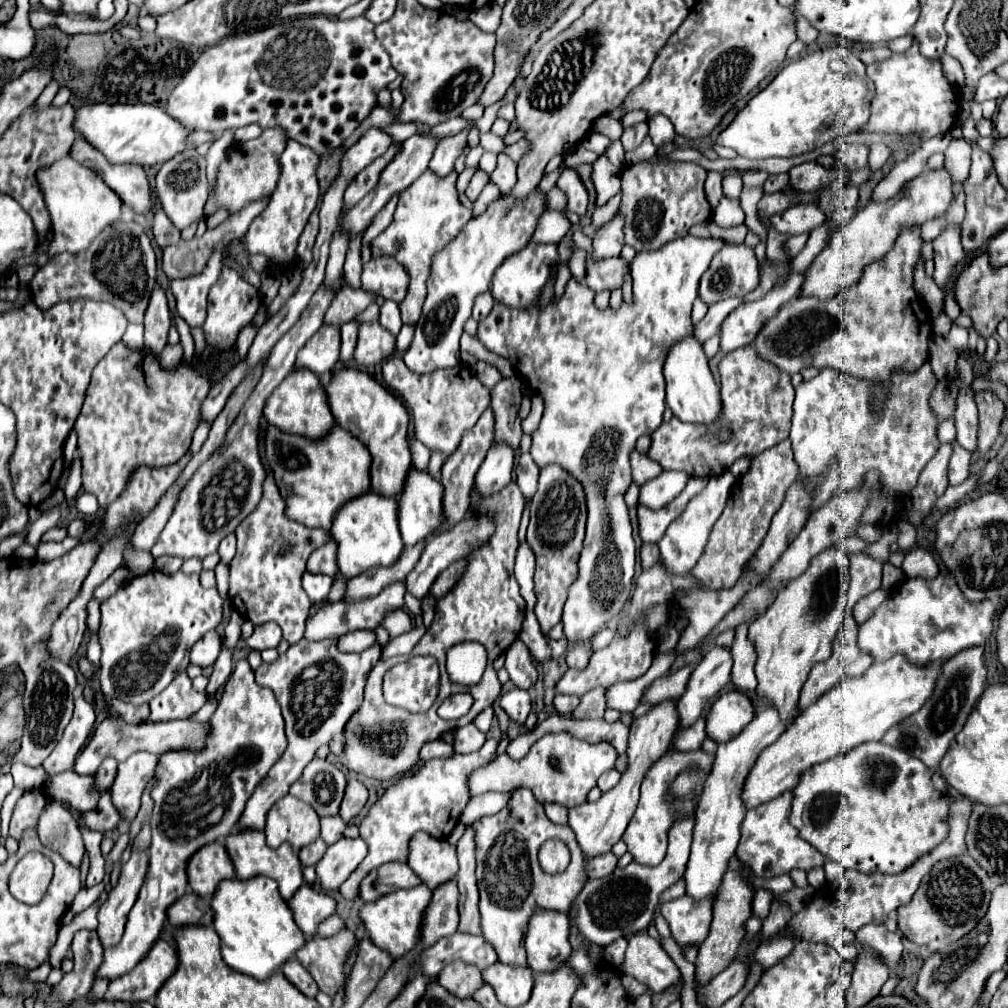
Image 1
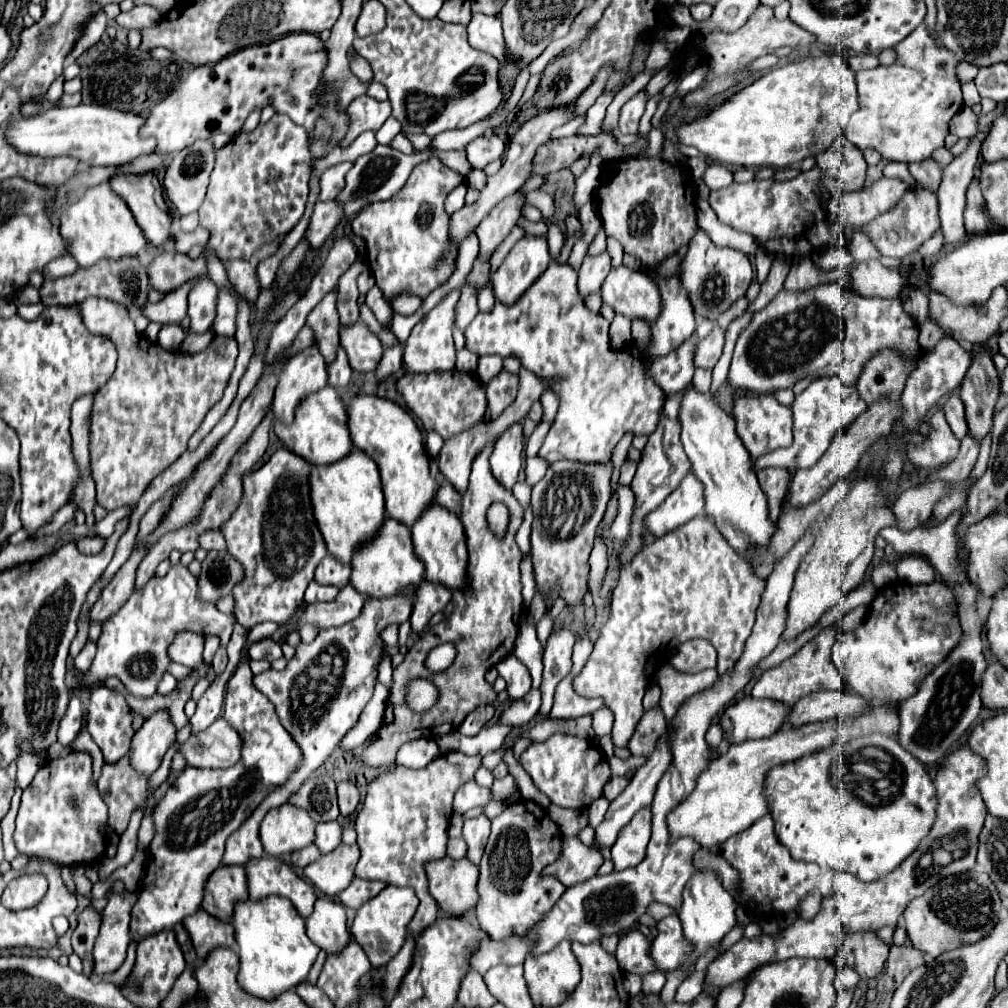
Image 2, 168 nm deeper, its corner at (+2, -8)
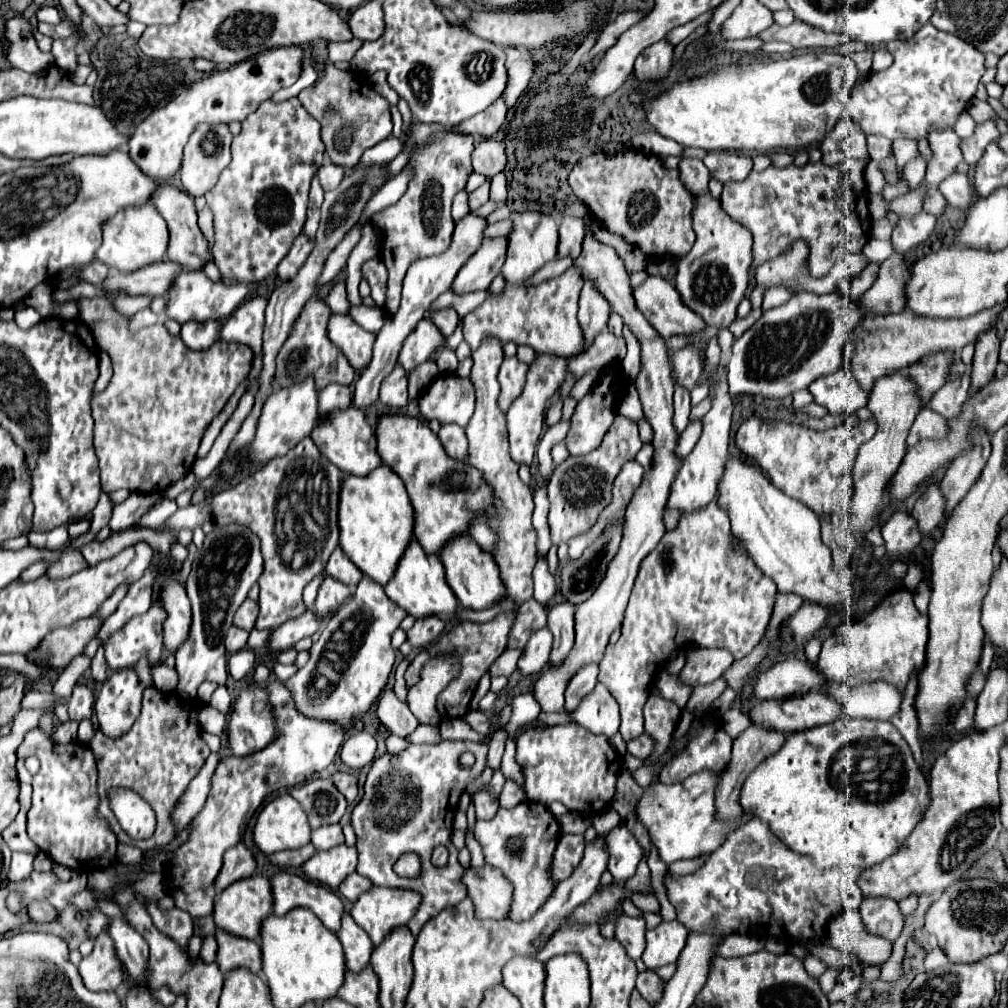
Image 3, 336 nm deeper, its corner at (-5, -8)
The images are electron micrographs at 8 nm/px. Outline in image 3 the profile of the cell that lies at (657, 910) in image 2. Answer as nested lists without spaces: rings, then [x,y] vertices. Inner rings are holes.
[[[634,895],[632,897],[632,903],[642,911],[642,913],[648,913],[648,911],[660,911],[660,905],[658,905],[658,899],[654,895]]]

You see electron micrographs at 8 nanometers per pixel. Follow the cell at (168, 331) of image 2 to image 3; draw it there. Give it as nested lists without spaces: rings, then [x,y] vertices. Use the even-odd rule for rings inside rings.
[[[188,321],[182,325],[180,339],[186,343],[188,349],[200,351],[212,347],[214,341],[218,341],[218,331],[222,329],[222,321]]]

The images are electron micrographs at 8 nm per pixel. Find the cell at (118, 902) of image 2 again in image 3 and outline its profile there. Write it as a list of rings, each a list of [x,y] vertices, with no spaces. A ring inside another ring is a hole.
[[[106,933],[96,937],[94,951],[82,959],[78,971],[90,991],[118,989],[122,983],[122,969],[114,951],[114,941]]]

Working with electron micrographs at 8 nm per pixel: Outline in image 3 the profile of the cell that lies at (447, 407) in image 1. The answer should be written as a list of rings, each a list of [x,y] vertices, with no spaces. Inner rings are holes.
[[[440,375],[418,399],[422,417],[436,417],[442,425],[456,423],[466,427],[474,413],[474,389],[470,379]]]

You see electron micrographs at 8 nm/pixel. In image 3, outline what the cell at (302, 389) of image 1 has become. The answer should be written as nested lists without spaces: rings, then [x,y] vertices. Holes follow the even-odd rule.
[[[348,407],[344,411],[334,411],[330,419],[318,421],[318,425],[312,431],[312,439],[318,445],[320,453],[330,459],[338,469],[342,469],[344,473],[350,475],[368,475],[370,471],[374,471],[374,467],[382,465],[382,459],[378,455],[376,449],[376,435],[374,429],[366,423],[366,415],[364,411],[356,409],[356,407]]]

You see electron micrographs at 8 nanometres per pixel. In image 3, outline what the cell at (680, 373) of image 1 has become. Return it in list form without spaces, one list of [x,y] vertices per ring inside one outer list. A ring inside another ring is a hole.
[[[728,459],[718,487],[718,501],[728,511],[732,533],[750,553],[756,567],[776,583],[778,593],[798,593],[804,601],[824,607],[846,605],[856,599],[850,577],[834,569],[832,551],[820,539],[820,519],[816,513],[770,485],[756,465]]]

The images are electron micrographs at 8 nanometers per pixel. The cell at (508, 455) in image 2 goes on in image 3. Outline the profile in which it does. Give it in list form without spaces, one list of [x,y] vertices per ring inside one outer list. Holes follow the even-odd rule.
[[[536,355],[536,359],[532,361],[522,393],[520,393],[520,397],[514,399],[514,403],[510,405],[510,409],[506,413],[510,457],[516,463],[532,463],[532,457],[536,453],[536,445],[538,445],[538,439],[542,433],[546,403],[562,387],[564,379],[566,379],[566,363],[568,363],[568,359],[562,359],[558,355]]]

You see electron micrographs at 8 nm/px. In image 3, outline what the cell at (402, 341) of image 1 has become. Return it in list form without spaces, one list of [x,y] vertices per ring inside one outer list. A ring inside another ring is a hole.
[[[394,367],[390,377],[386,377],[382,387],[380,387],[380,403],[386,405],[388,409],[400,411],[408,403],[406,387],[408,387],[408,379],[406,379],[404,369],[402,367]]]

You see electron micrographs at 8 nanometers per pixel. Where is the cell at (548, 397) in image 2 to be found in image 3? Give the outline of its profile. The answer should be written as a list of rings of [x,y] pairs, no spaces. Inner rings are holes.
[[[588,371],[588,375],[584,375],[584,377],[574,385],[574,389],[572,389],[570,395],[580,401],[580,399],[592,389],[592,385],[596,383],[596,379],[598,379],[598,371]]]

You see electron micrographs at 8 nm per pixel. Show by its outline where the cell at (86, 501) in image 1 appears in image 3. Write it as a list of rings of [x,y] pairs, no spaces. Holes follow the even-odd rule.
[[[132,493],[126,501],[118,503],[114,507],[112,519],[110,519],[110,529],[112,531],[126,531],[136,527],[138,519],[150,509],[154,507],[156,501],[162,499],[162,493],[154,493],[154,495],[142,495],[142,493]]]

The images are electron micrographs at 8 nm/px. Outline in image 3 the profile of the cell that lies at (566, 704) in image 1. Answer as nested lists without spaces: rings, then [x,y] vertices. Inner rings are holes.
[[[592,663],[588,667],[582,667],[578,671],[578,675],[574,675],[566,687],[566,711],[574,711],[578,707],[578,703],[582,701],[584,695],[588,695],[594,689],[596,683],[596,675],[598,675],[598,665]]]

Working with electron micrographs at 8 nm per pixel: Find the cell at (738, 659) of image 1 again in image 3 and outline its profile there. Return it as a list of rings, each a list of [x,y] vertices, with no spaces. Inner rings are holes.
[[[714,497],[700,511],[684,513],[676,529],[664,533],[660,543],[640,563],[640,571],[622,621],[622,635],[614,645],[606,647],[598,675],[598,681],[606,685],[606,689],[620,705],[620,733],[624,741],[636,739],[644,733],[642,709],[656,673],[670,657],[670,645],[686,647],[698,643],[700,647],[720,647],[728,649],[734,659],[742,659],[762,639],[776,603],[776,585],[766,575],[762,575],[762,571],[752,563],[752,559],[732,549],[730,537],[730,519],[718,507],[718,497]]]

